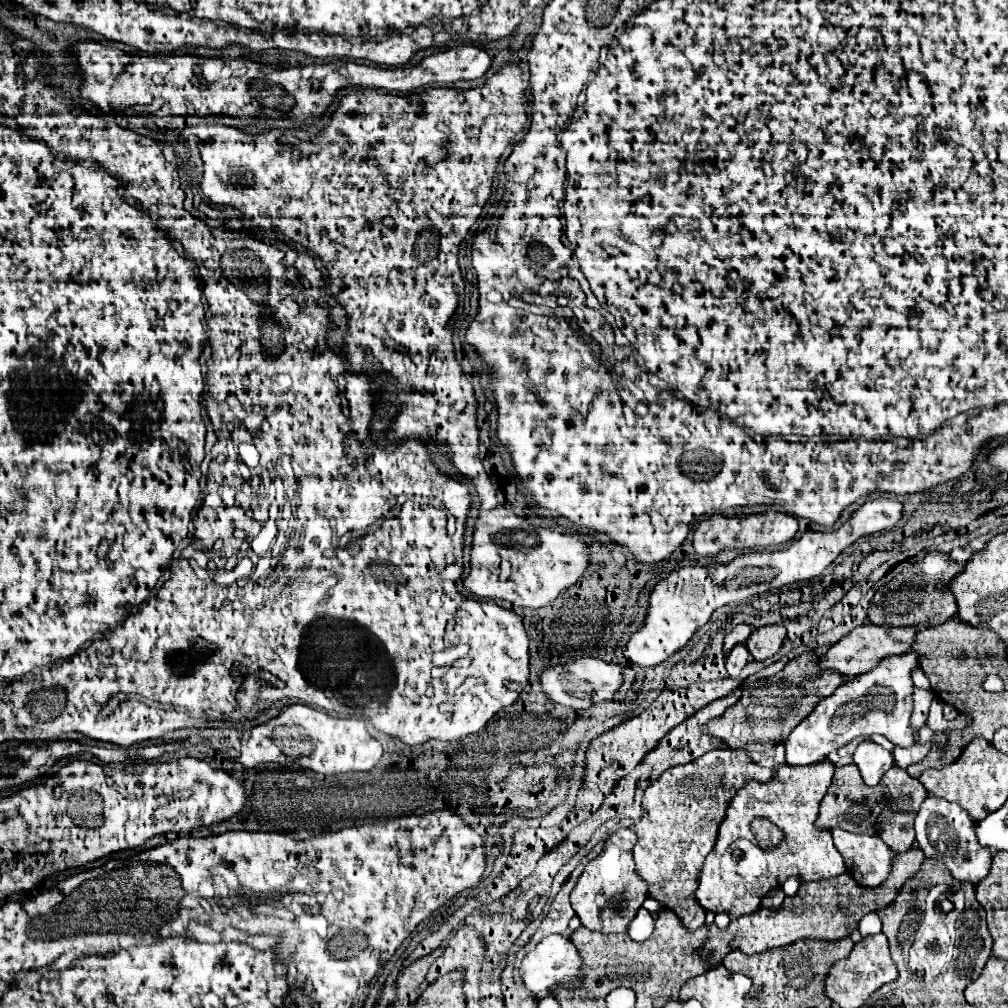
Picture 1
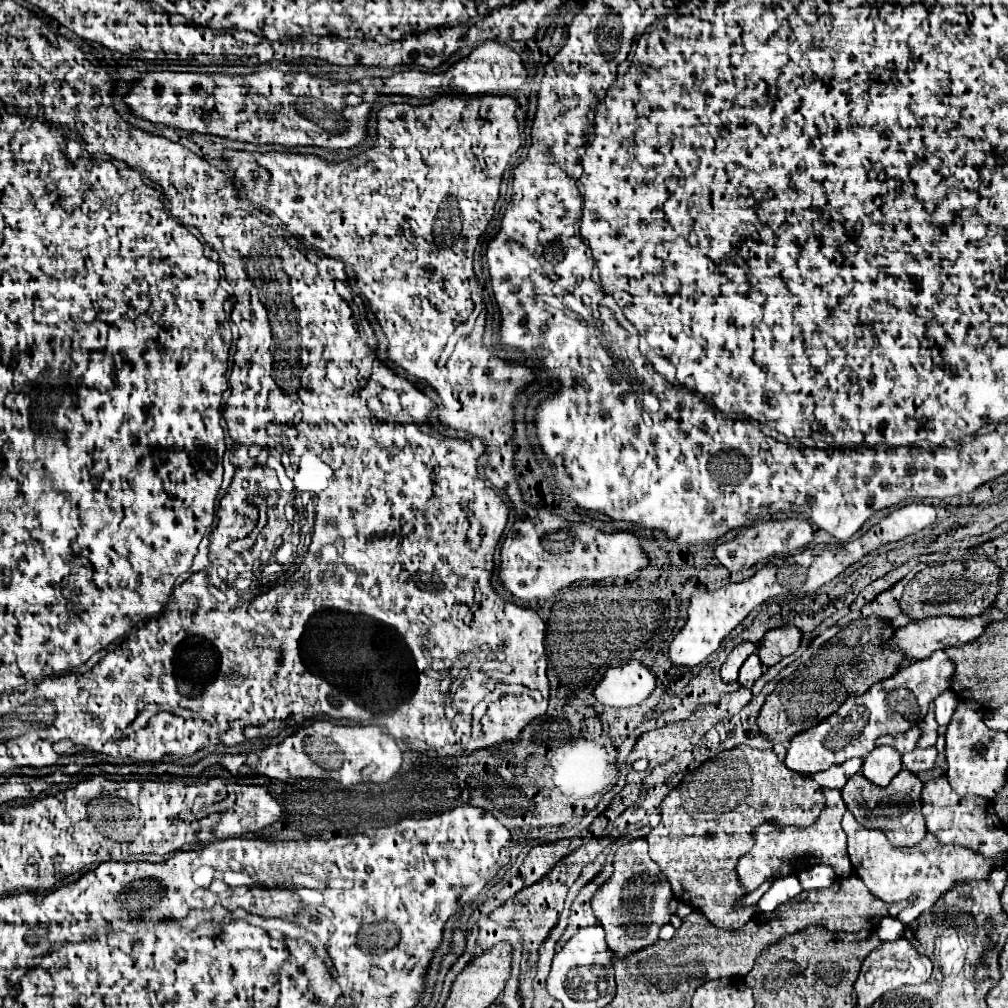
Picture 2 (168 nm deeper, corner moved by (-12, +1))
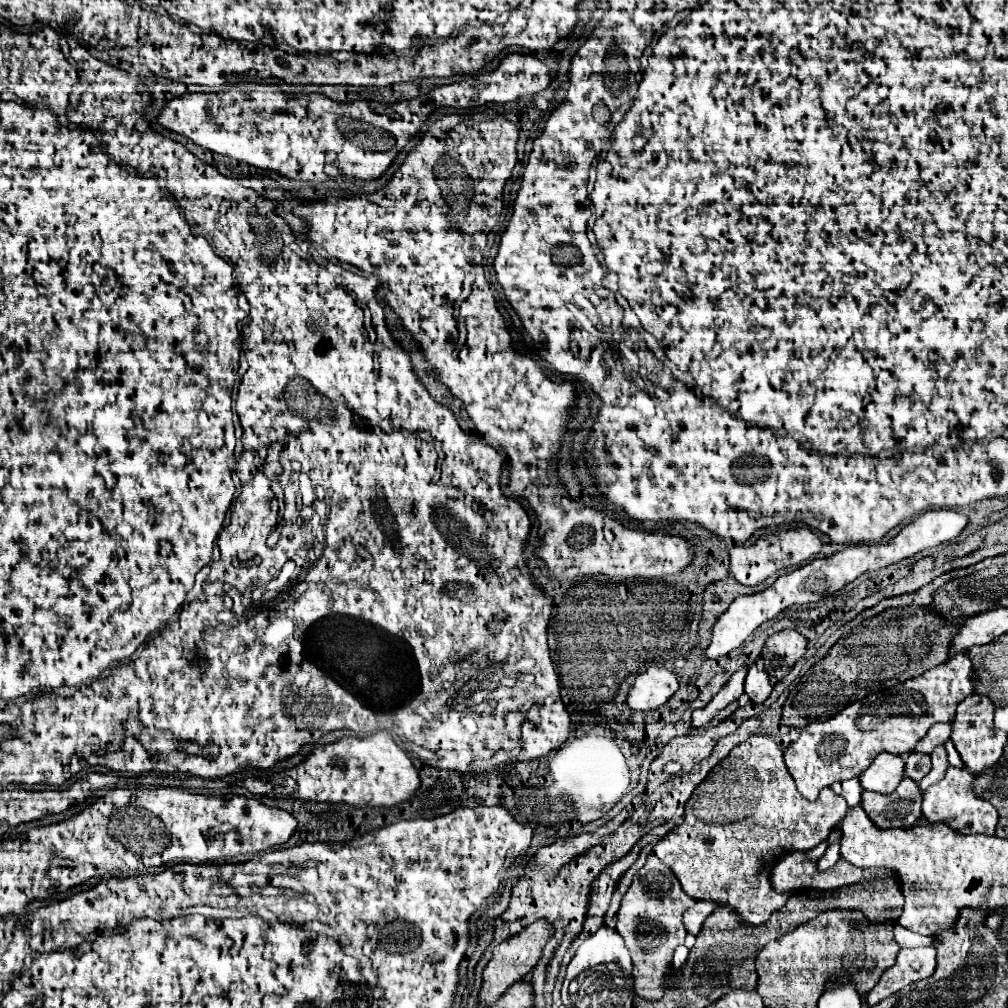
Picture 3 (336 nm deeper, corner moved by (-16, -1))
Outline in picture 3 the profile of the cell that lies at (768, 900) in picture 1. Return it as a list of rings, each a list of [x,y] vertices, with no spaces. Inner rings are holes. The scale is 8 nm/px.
[[[750,736],[750,740],[736,746],[724,758],[720,768],[724,772],[716,772],[716,776],[732,776],[740,784],[752,784],[756,804],[752,804],[752,812],[748,814],[754,816],[732,820],[732,824],[708,824],[692,808],[684,808],[684,822],[654,844],[654,854],[676,874],[690,898],[732,906],[740,922],[760,926],[790,898],[788,892],[776,894],[772,890],[768,880],[772,864],[786,852],[808,850],[824,842],[828,832],[844,818],[848,804],[832,788],[824,788],[814,802],[800,796],[786,770],[782,750],[770,736]]]

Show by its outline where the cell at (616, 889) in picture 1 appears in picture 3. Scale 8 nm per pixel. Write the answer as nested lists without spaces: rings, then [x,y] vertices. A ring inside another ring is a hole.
[[[648,854],[646,864],[634,876],[630,888],[622,896],[618,914],[616,914],[616,930],[624,938],[626,948],[632,954],[632,978],[634,990],[640,998],[660,998],[666,988],[664,974],[672,964],[672,954],[678,944],[684,944],[684,910],[692,908],[694,900],[686,896],[676,880],[674,872],[664,866],[656,854]]]

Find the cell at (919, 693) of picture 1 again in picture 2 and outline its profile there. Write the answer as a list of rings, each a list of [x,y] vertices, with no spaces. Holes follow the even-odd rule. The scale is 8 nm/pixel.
[[[930,706],[924,722],[920,724],[922,728],[922,738],[918,742],[920,748],[928,748],[928,746],[934,746],[936,744],[936,738],[938,738],[938,722],[934,718],[934,706]]]

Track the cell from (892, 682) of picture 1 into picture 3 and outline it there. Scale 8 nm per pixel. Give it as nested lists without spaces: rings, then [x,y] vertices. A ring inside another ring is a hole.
[[[952,654],[948,662],[926,670],[922,676],[898,682],[882,694],[872,694],[872,698],[856,700],[828,722],[802,730],[798,740],[784,750],[784,762],[798,792],[816,800],[822,788],[862,774],[880,752],[912,752],[932,722],[948,722],[956,714],[957,705],[974,692],[970,670],[972,662],[966,654]]]

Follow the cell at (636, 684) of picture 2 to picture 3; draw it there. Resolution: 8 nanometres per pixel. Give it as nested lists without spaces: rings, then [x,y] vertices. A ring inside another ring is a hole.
[[[650,666],[638,674],[628,690],[626,704],[632,710],[652,710],[662,706],[678,690],[678,678],[672,670],[662,666]]]

